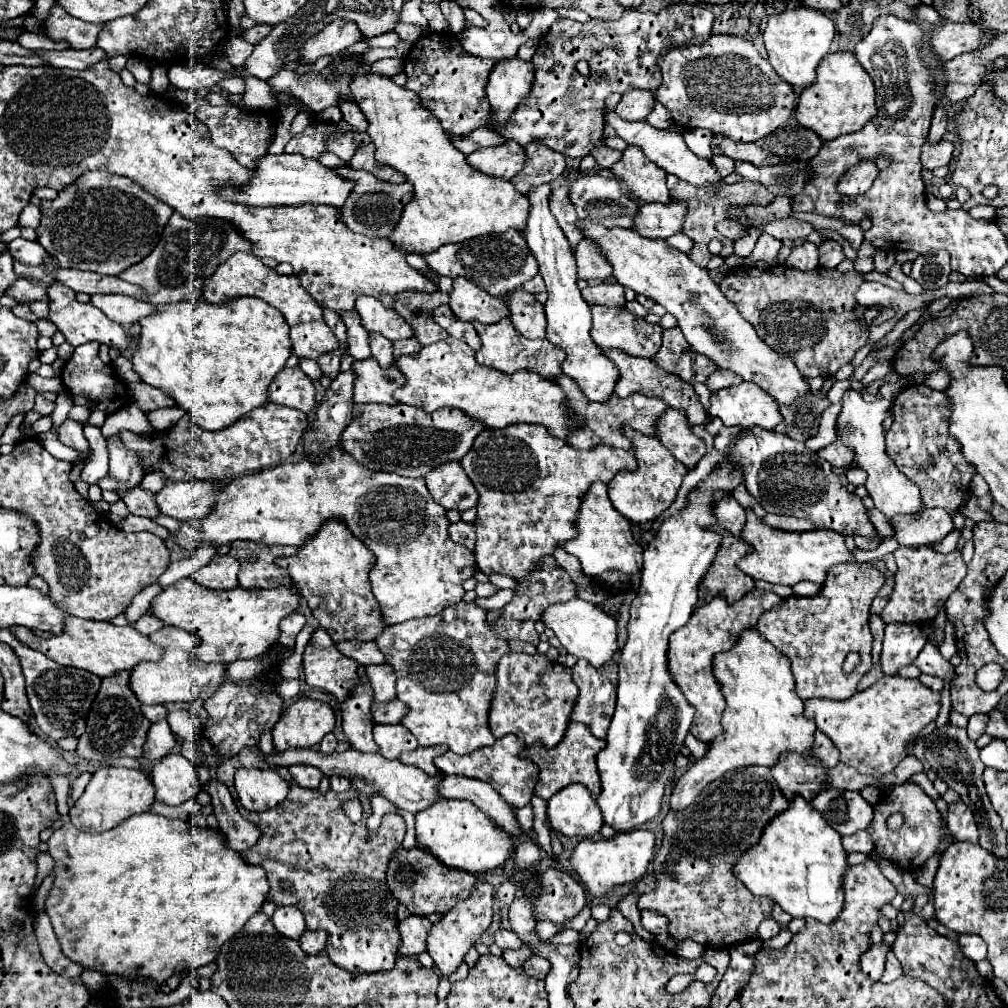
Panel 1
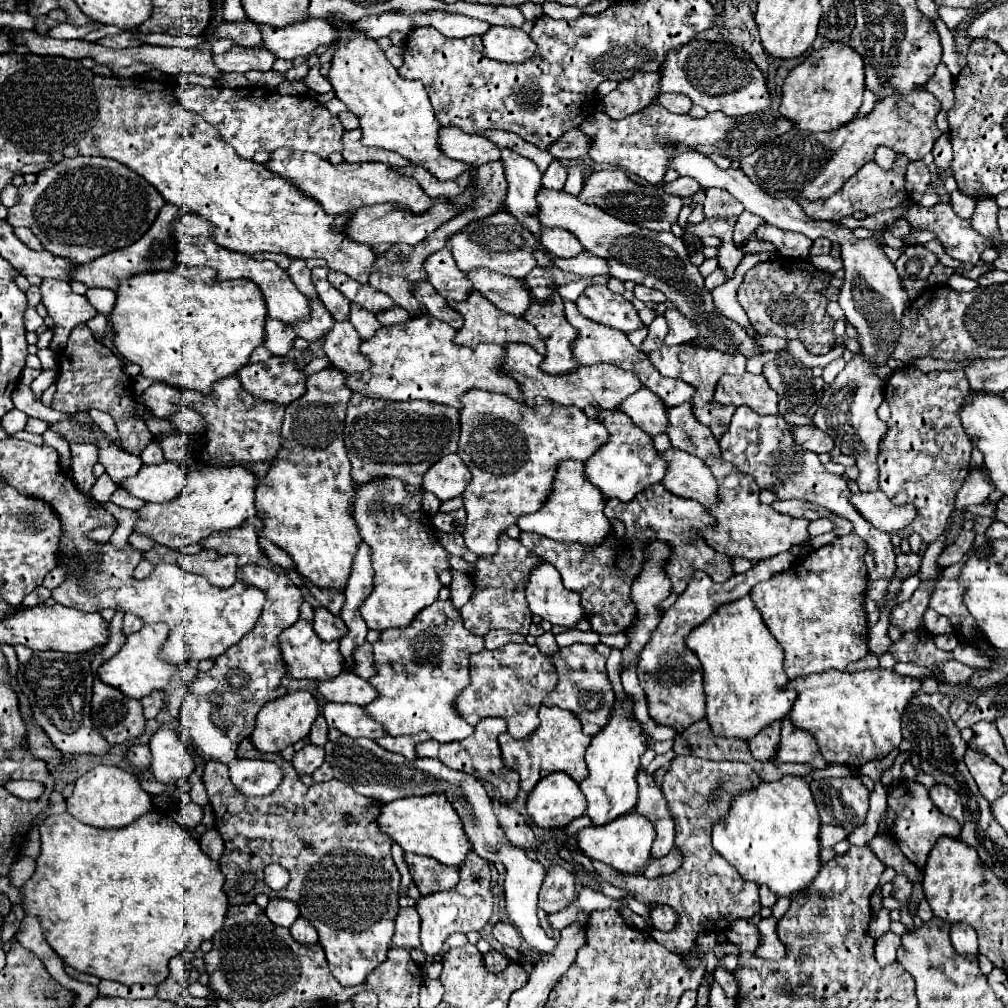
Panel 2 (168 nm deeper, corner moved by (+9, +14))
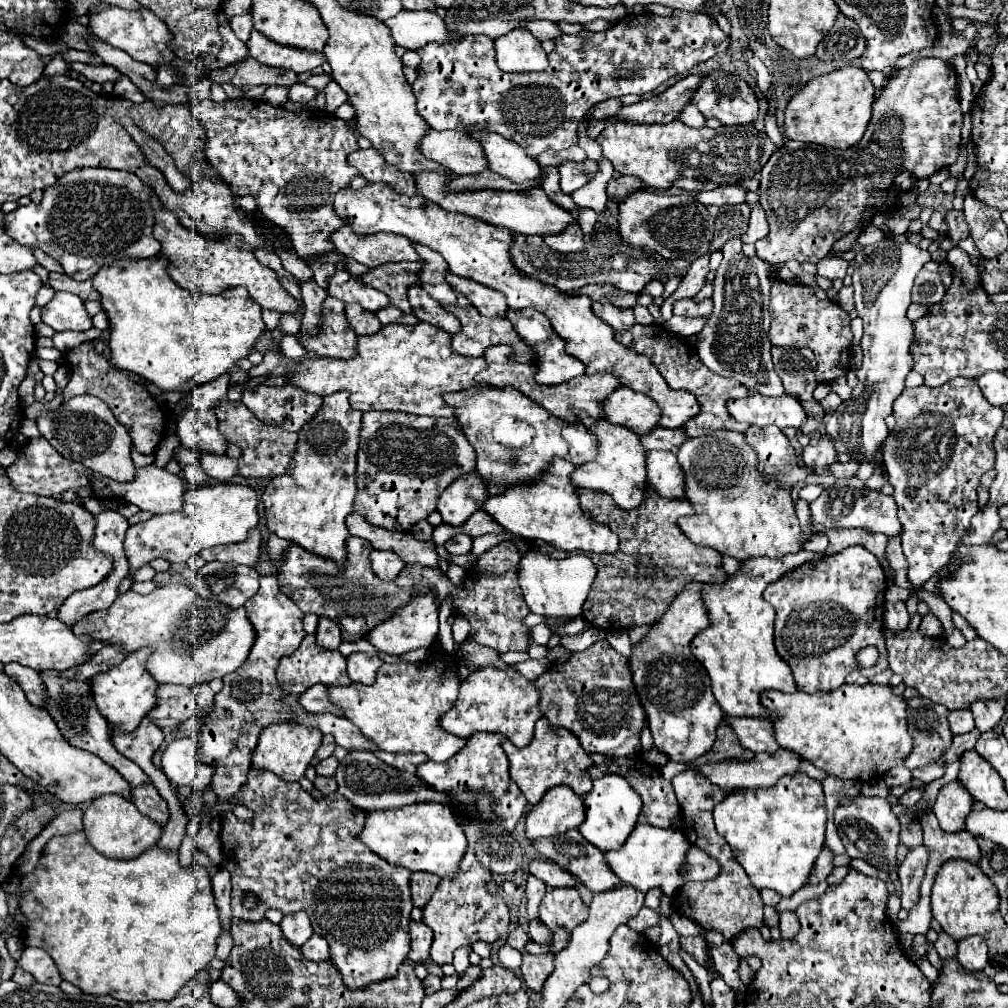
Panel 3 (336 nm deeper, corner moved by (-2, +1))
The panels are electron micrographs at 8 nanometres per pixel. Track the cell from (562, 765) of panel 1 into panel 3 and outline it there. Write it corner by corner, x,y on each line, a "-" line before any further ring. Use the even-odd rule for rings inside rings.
547,718
537,720
535,736
525,748
519,748
509,754
511,780
521,788
521,792
529,804
537,804
549,788
559,786
559,784
569,786
579,796
585,796
593,786
591,778
587,776
587,768
591,764
593,762
591,762
589,754
579,746
579,740
569,730
551,726
547,722

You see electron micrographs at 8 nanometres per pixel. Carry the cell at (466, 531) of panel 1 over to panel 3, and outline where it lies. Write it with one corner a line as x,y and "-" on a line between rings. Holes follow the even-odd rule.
457,534
451,540
445,542
445,548
449,554
469,554
471,552
471,536
467,534

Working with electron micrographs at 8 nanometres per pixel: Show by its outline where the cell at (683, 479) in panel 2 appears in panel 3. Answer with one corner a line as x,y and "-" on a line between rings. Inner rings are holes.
669,450
647,452
647,482
665,498
685,498
683,470

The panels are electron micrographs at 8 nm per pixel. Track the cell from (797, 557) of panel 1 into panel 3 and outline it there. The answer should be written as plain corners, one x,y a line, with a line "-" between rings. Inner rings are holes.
713,430
713,434
687,438
679,446
677,458
685,474
687,500
695,508
695,514
679,518
677,526
691,542
711,546
737,560
753,556
781,558
801,550
805,540
793,500
779,482
759,474
755,450
745,442
745,434

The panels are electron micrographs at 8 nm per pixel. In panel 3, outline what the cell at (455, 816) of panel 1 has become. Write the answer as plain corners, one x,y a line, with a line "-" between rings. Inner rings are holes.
417,802
401,806
399,810
371,810
367,812
365,828
359,834
359,840
393,866
403,866
411,872
437,874
439,878
453,878
467,850
463,828
453,818
451,808
439,802

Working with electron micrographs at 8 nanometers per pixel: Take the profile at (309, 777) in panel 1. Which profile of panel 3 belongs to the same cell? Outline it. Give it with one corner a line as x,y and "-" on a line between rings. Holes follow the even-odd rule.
329,756
327,760
321,760
321,762
317,762
317,766
315,766
315,772
317,772
317,776
333,776
333,774
335,774
335,768
337,768
337,764
339,764
339,760
337,760
335,756

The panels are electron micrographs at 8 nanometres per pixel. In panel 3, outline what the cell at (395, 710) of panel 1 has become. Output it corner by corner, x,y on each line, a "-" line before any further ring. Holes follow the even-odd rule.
315,684
309,690
305,690
299,696
299,706
307,712
331,712
331,714
341,714
341,710
337,706
331,704
331,700
327,698
327,686
323,684

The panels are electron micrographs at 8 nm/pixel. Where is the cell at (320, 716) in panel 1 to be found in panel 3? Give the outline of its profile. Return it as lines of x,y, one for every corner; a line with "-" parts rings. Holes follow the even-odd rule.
289,722
271,724
259,736
257,748
253,750
253,758
251,758
251,768
269,770
275,776
283,778
285,782
299,782
305,776
305,770
311,764
313,754
321,746
321,738
323,734
319,730
301,724
289,724

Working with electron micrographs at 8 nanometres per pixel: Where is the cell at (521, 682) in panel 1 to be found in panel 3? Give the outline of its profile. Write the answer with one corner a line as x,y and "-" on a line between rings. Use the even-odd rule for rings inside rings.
493,666
471,672
459,688
455,706
441,718
441,726
459,738
469,738
473,732
497,732
509,738
517,748
527,746
533,738
535,722
541,718
539,690
533,682
515,672
513,666
499,670

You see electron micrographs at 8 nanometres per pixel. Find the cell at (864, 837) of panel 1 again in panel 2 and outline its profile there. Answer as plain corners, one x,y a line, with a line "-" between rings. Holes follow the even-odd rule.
822,825
820,827
820,845
822,847
834,847
838,841
848,839
848,831
840,829
838,825

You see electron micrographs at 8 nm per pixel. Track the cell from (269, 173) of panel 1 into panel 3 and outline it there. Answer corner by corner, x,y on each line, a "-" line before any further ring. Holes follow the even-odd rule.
367,184
363,190
351,190
351,188
341,190
335,196
335,210
339,216
349,220
349,224
357,234
393,232
413,242
421,242
431,250
443,254
451,274
475,280
483,286
503,292
509,308
517,308
517,310
531,308
545,314
553,330
565,340
567,354
579,358
587,366
585,374
609,372
631,390
653,398
661,408
661,420
659,420
661,428
681,428
689,418
699,414
699,402
691,392
671,390
663,380
663,376
659,374
659,370
655,370
651,360
643,358
643,354
637,354
627,346
621,346
615,340
613,328
607,326
603,320
595,318
595,314
591,312
589,296
567,296
555,290
555,286
547,286
537,278
521,274
511,258
513,234
509,230
491,226
467,214
447,212
421,196
407,198
405,194
397,194
385,184

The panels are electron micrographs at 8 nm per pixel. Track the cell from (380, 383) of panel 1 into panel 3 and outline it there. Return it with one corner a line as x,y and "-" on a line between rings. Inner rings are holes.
327,296
323,300
323,330
315,338
303,338
301,334
297,334
297,338
299,338
299,342
303,344
303,348
307,352
313,352
317,356
329,356
329,358
353,358
355,356
357,334
347,324
345,304
339,302
337,298
331,298
331,296

